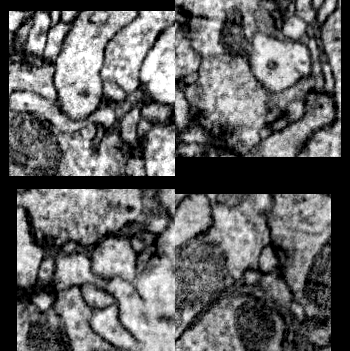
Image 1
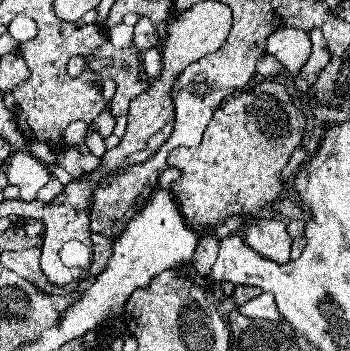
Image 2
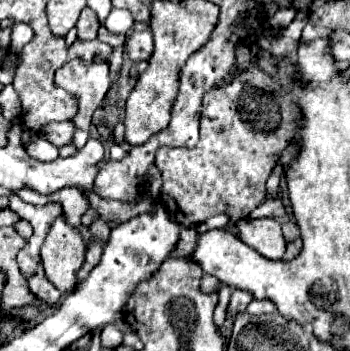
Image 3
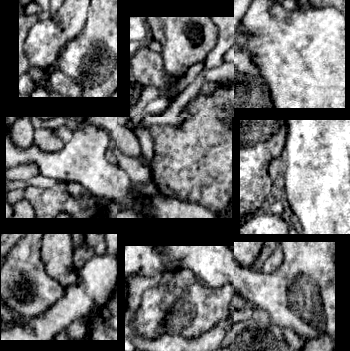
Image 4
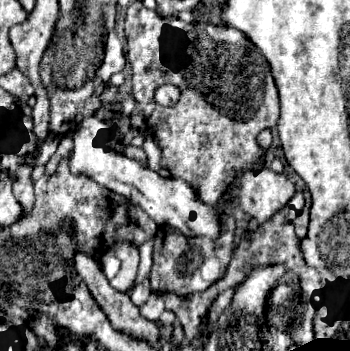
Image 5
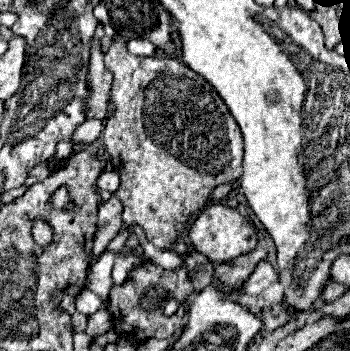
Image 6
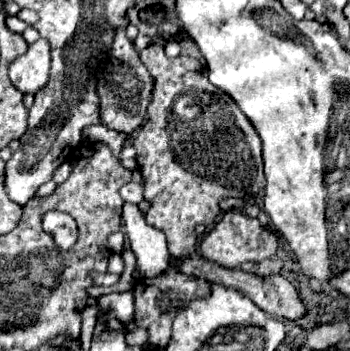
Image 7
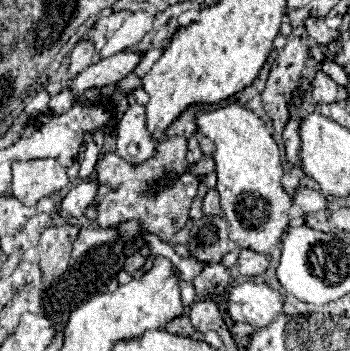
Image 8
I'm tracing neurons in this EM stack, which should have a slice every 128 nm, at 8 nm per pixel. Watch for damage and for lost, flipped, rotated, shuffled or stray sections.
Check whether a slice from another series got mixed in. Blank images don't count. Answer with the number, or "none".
8

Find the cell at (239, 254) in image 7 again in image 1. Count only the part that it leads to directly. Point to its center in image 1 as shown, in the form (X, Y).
(112, 257)

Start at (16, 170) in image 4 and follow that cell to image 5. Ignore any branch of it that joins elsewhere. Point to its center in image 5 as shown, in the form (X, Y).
(51, 145)

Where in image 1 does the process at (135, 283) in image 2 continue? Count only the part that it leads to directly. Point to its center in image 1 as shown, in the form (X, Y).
(172, 73)

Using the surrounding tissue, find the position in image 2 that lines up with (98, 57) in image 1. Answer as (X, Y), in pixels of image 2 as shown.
(90, 222)

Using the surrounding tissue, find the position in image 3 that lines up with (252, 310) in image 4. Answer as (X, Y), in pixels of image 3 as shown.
(268, 302)

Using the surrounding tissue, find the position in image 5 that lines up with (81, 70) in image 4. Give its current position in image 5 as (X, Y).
(69, 66)

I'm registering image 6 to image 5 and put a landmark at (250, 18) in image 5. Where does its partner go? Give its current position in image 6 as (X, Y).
(227, 66)

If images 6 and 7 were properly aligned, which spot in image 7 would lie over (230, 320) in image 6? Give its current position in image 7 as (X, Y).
(250, 331)

